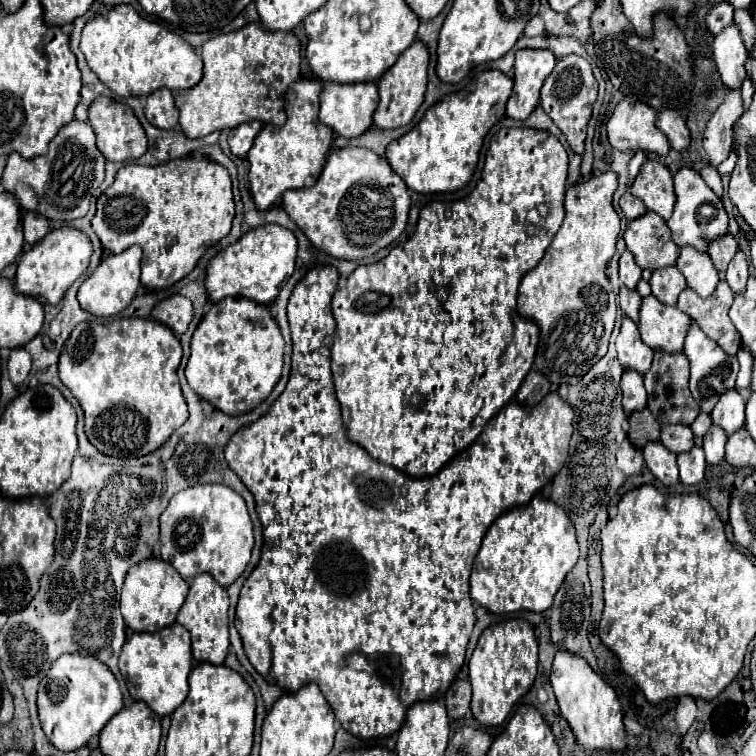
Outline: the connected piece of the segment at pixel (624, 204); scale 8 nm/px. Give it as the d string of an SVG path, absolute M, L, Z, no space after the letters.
M629 191L621 197L619 205L621 205L621 209L623 209L623 213L625 213L625 217L627 217L629 221L641 217L641 215L647 211L645 205L643 205L643 201L641 201L639 197L633 197Z

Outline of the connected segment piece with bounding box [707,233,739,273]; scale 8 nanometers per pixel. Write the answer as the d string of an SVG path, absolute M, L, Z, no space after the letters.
M729 233L725 237L717 237L717 241L713 241L713 245L709 245L707 253L711 255L711 259L713 259L719 273L723 273L727 269L729 261L737 253L737 247L739 247L739 241Z

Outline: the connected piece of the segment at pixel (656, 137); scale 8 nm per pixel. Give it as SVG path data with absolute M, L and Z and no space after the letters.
M627 97L615 105L615 109L607 121L607 135L609 135L609 143L619 151L639 151L641 149L641 151L665 155L671 149L665 133L655 127L655 111L649 109L649 105L645 105L641 101L633 103Z

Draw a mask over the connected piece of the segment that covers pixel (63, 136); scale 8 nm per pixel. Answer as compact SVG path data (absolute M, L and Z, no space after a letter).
M71 121L51 141L47 155L23 159L19 153L7 157L1 185L13 193L25 211L39 211L51 221L73 221L89 211L89 201L105 177L105 159L95 145L95 133L87 123Z

